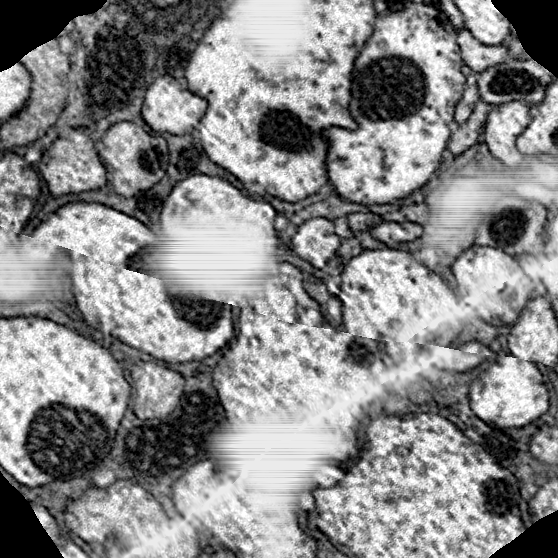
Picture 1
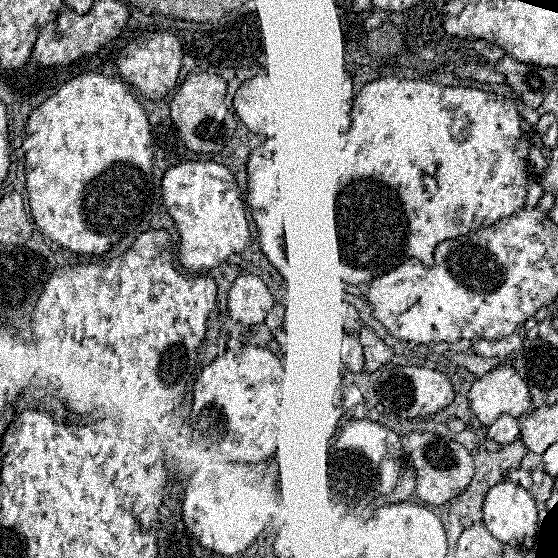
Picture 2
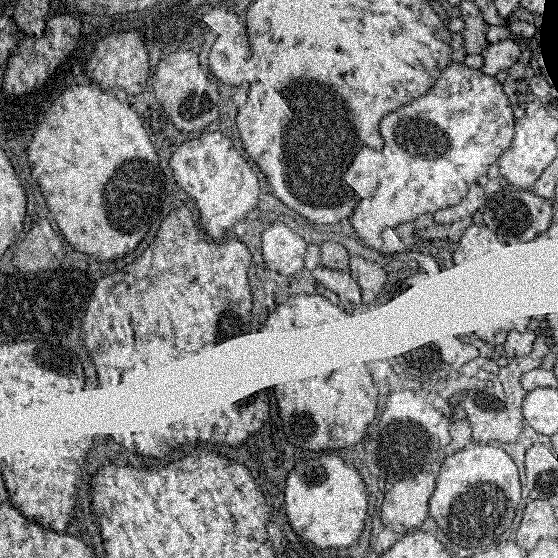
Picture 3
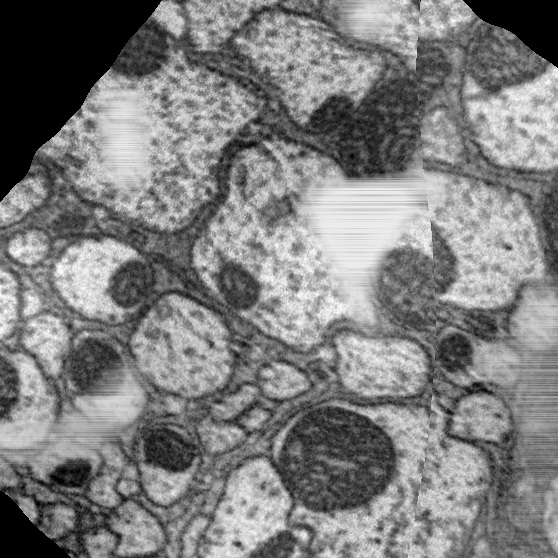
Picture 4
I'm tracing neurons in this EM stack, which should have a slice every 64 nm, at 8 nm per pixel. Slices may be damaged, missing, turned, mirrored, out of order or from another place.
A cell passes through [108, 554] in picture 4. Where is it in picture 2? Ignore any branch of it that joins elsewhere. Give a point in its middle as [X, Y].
[505, 430]

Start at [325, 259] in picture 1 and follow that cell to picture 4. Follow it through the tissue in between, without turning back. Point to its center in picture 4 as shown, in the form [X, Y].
[279, 381]

